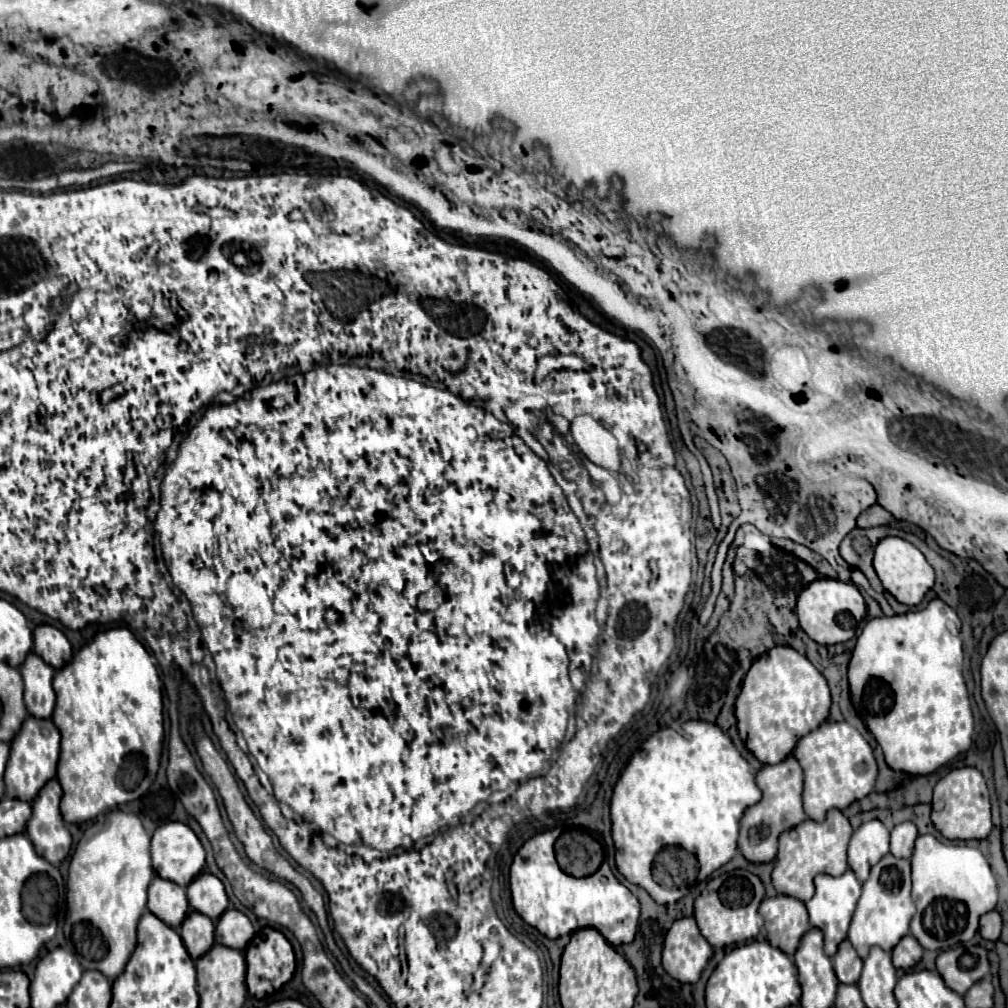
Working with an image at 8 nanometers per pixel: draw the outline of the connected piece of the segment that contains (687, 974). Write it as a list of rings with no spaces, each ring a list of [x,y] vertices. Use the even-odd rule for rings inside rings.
[[[693,917],[677,919],[665,935],[663,967],[681,983],[697,983],[713,955],[713,947],[699,933]]]

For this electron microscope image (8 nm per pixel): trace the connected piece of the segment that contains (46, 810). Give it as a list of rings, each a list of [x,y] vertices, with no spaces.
[[[51,779],[41,789],[41,795],[37,795],[37,799],[31,803],[33,819],[27,827],[27,835],[33,841],[35,851],[39,847],[39,855],[53,865],[59,865],[73,845],[71,833],[65,827],[65,821],[59,811],[61,797],[63,789],[59,781]]]

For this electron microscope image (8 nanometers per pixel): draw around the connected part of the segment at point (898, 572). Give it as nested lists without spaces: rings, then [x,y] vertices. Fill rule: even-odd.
[[[899,537],[881,539],[881,543],[877,545],[877,551],[875,551],[873,567],[879,575],[881,585],[885,587],[885,591],[889,591],[899,603],[905,603],[905,605],[919,605],[921,599],[925,597],[925,593],[935,583],[935,571],[927,563],[925,555],[915,545],[911,545],[909,541],[899,539]]]

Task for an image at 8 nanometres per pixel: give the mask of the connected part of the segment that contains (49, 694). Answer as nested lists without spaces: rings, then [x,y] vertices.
[[[33,653],[29,655],[29,659],[25,659],[25,667],[21,667],[21,675],[25,681],[27,711],[39,719],[51,719],[57,701],[53,689],[55,669]]]

